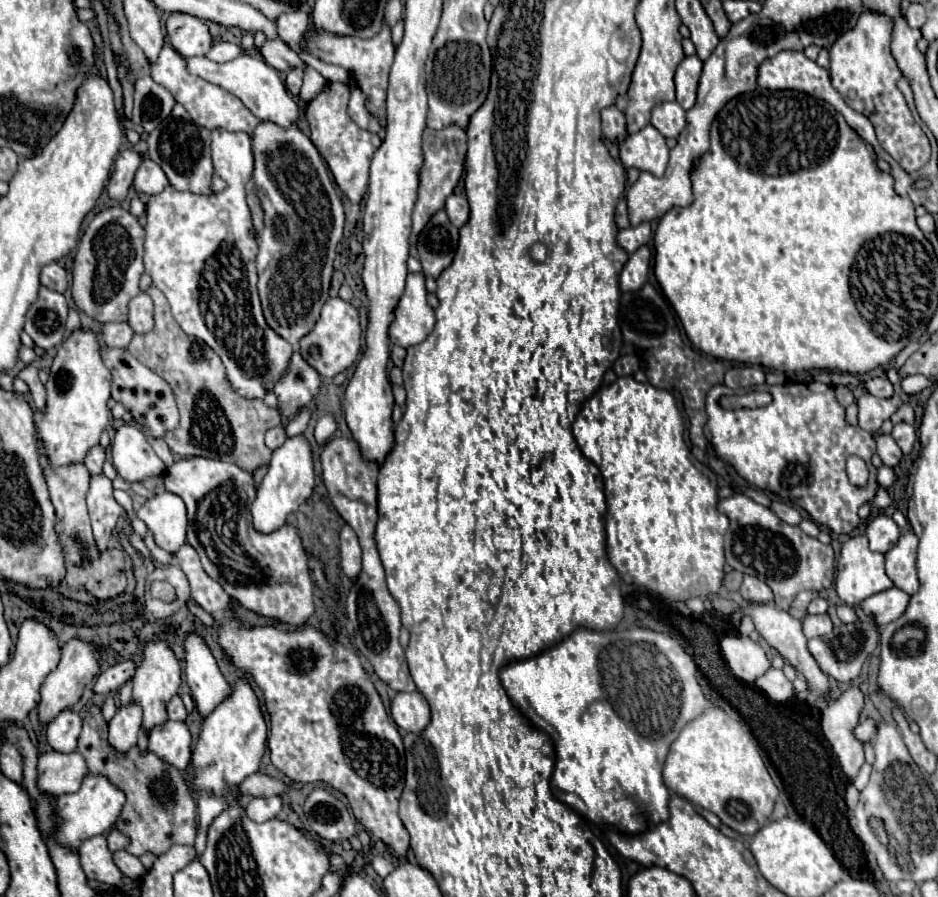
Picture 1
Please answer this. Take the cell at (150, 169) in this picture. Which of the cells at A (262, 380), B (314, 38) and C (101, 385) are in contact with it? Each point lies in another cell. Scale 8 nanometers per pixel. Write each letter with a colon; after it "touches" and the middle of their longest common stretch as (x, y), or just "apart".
A: touches (160, 192)
B: apart
C: apart

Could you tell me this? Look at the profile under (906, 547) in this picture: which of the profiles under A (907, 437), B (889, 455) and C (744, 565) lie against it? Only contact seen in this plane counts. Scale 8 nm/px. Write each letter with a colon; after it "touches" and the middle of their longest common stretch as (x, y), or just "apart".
A: apart
B: apart
C: apart

